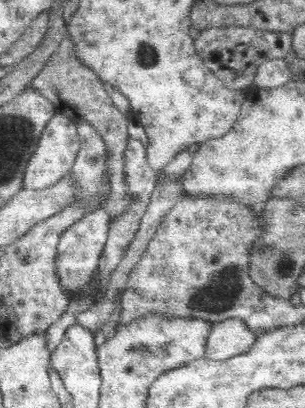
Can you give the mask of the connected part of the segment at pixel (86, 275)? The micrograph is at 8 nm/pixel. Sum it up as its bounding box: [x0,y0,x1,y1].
[55,207,110,297]

